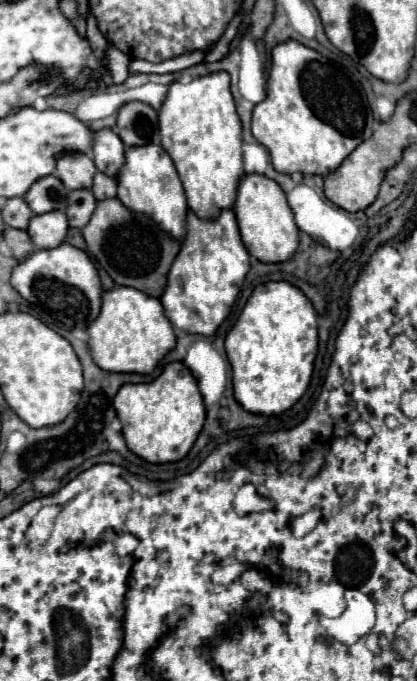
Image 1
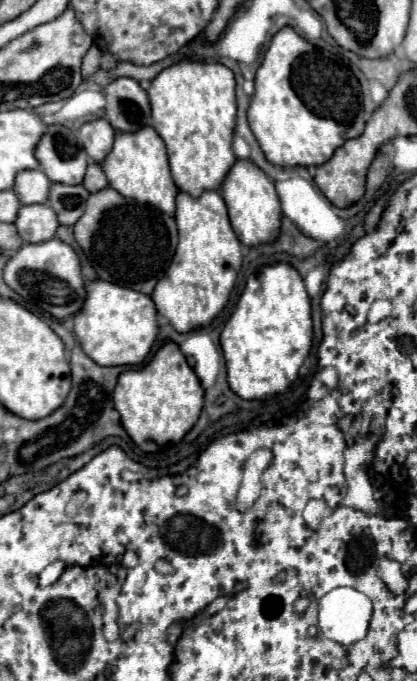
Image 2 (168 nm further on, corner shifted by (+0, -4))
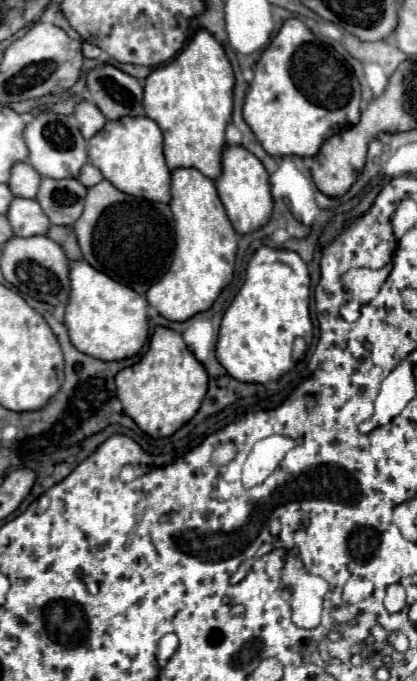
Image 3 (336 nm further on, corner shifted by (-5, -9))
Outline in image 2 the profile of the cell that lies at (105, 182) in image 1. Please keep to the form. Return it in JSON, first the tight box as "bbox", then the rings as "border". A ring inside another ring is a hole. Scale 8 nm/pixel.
{"bbox":[82,162,108,192],"border":[[[90,162],[82,184],[84,184],[84,188],[88,188],[88,192],[98,192],[100,188],[106,188],[108,186],[108,180],[106,180],[102,168],[96,162]]]}

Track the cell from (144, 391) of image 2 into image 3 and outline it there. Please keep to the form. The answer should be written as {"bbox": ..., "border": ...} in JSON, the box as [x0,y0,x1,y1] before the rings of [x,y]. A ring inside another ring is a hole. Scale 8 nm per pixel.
{"bbox":[115,327,209,439],"border":[[[157,327],[143,359],[133,367],[119,371],[115,381],[123,413],[129,415],[143,433],[153,439],[161,439],[173,435],[195,417],[207,393],[209,377],[179,333]]]}

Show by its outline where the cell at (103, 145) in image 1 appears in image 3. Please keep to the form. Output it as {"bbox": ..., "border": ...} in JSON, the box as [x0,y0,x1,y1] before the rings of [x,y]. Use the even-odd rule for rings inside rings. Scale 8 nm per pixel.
{"bbox":[75,101,107,141],"border":[[[81,101],[75,107],[75,119],[79,121],[79,129],[87,141],[89,137],[95,137],[107,123],[105,115],[91,101]]]}

